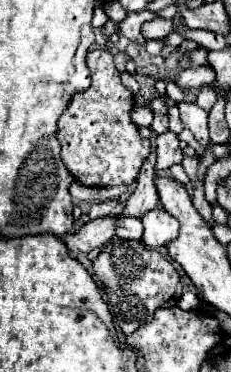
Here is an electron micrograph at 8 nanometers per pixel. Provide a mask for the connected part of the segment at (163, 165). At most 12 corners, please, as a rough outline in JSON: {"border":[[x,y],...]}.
{"border":[[175,133],[155,137],[155,169],[181,163],[183,151]]}

